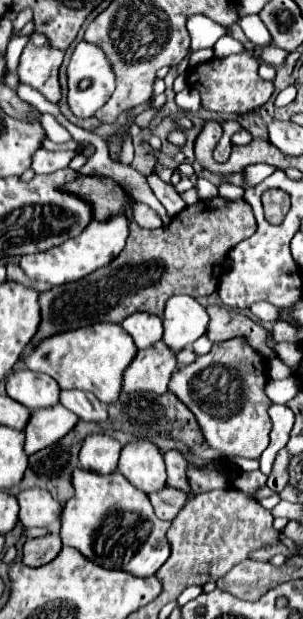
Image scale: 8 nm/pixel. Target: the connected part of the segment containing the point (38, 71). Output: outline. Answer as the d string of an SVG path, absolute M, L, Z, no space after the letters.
M32 34L18 64L18 78L38 92L42 92L50 102L60 100L58 68L62 64L64 52L50 46L44 34Z

